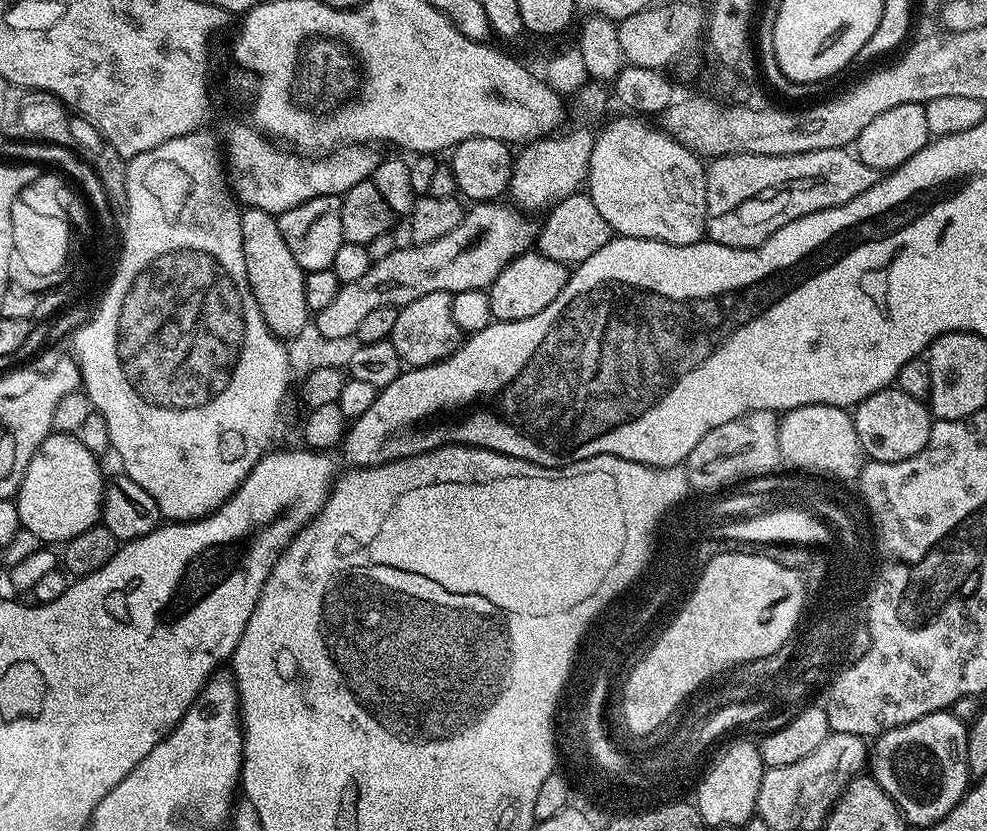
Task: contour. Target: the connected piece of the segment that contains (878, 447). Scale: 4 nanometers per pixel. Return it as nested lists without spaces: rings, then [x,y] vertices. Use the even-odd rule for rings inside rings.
[[[889,386],[865,396],[855,405],[851,418],[861,453],[878,462],[902,462],[917,456],[927,446],[934,423],[929,409],[898,386]]]

